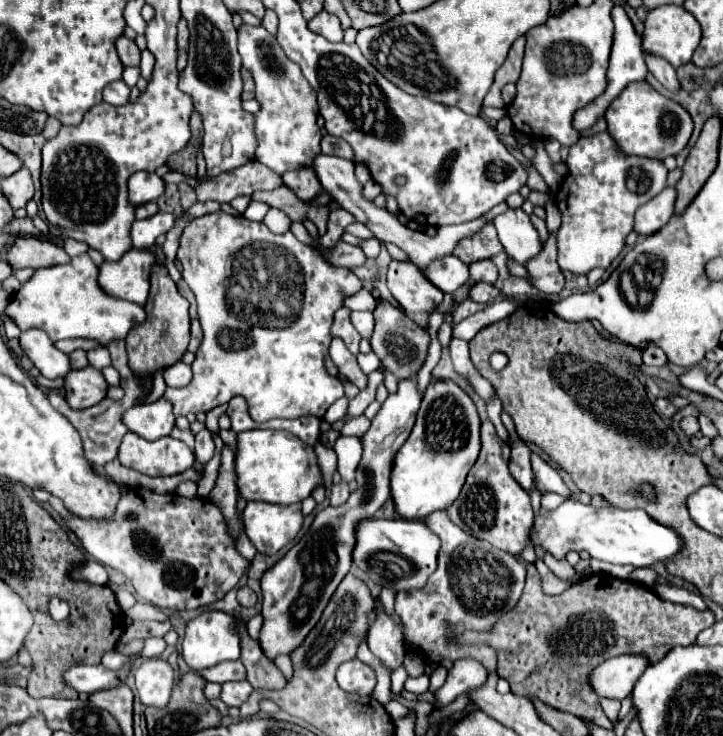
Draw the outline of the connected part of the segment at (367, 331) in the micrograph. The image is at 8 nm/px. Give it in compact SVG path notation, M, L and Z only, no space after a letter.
M352 313L352 323L354 323L356 331L360 333L360 337L364 337L364 339L372 337L372 331L374 331L372 313Z

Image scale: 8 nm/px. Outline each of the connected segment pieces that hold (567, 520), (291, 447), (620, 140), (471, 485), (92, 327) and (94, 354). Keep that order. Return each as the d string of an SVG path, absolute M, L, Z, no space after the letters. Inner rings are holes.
M566 499L554 511L540 509L540 517L534 521L532 545L542 545L558 559L566 557L566 553L574 549L588 551L592 559L612 565L632 565L638 569L676 557L684 549L684 539L676 529L654 521L644 509L594 509L592 505L584 505L576 499Z
M266 429L242 431L236 435L236 487L242 499L278 505L300 503L320 483L322 475L316 465L316 453L298 437Z
M648 81L630 83L610 103L604 117L608 121L608 133L622 153L650 157L658 161L666 159L668 155L678 155L688 145L694 129L690 113L676 101L660 95Z
M482 421L480 437L482 437L480 455L466 477L460 497L446 509L446 513L452 519L452 523L456 523L468 535L484 539L492 543L496 549L502 549L518 557L530 543L532 533L534 513L530 507L530 495L510 475L508 471L510 447L496 435L496 429L490 421Z
M86 253L74 257L66 265L40 267L10 297L10 303L2 315L12 319L20 327L20 331L28 329L46 331L54 343L68 337L96 339L102 345L106 345L110 339L124 339L136 323L144 321L146 317L144 307L106 295L100 289L96 277L98 277L98 265L94 265Z
M98 347L96 349L87 352L90 365L98 370L102 370L104 367L111 365L111 357L106 347Z

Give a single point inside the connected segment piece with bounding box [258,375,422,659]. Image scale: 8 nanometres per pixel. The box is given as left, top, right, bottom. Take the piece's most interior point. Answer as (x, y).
(295, 591)

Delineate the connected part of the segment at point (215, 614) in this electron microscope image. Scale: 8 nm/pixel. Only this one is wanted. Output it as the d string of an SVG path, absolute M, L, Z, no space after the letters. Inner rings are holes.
M208 611L198 615L196 619L188 621L186 635L182 641L182 657L188 663L188 667L196 673L214 667L222 661L238 659L240 657L240 639L236 635L236 623L234 617L224 611Z

